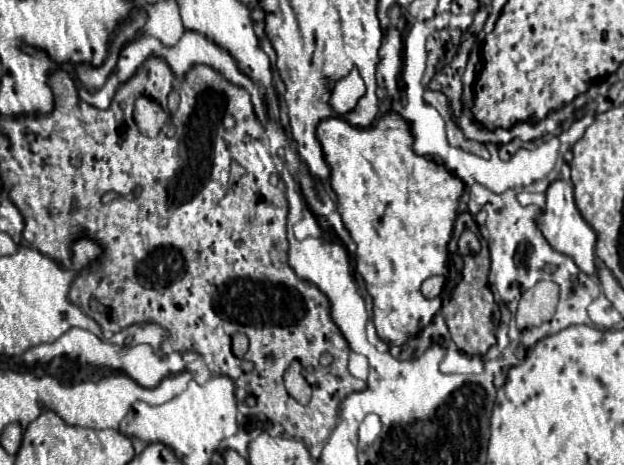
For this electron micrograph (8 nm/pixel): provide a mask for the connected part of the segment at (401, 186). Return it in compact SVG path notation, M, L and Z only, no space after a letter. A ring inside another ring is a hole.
M395 113L377 119L369 129L359 129L349 125L345 119L331 117L319 123L317 139L331 169L329 183L337 193L339 213L357 243L355 269L365 279L367 291L373 297L373 321L377 335L387 345L401 347L401 343L407 343L421 327L431 325L433 317L441 309L441 299L425 299L421 295L421 283L433 275L449 275L449 241L465 185L445 167L413 153L413 135L409 125Z

